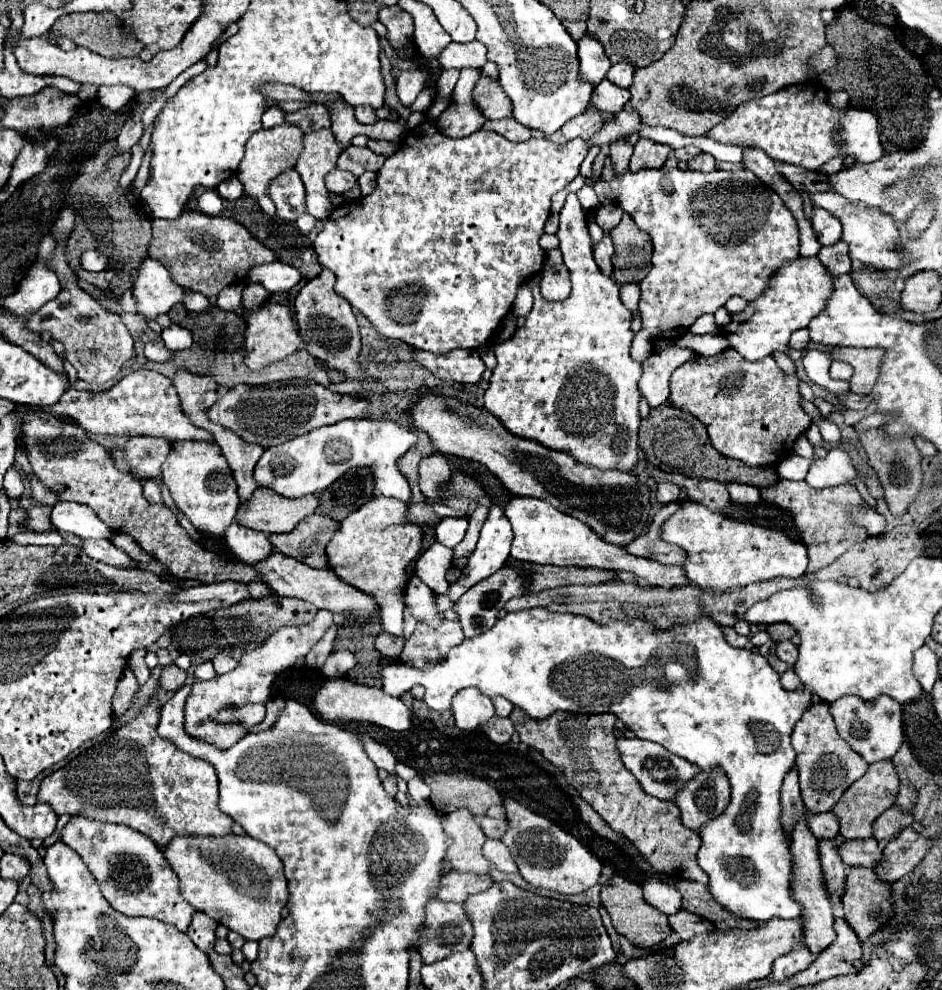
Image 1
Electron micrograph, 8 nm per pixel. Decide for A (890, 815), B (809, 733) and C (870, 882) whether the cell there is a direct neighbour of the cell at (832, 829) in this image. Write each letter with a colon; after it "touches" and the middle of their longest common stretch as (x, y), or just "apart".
A: apart
B: touches (820, 812)
C: apart

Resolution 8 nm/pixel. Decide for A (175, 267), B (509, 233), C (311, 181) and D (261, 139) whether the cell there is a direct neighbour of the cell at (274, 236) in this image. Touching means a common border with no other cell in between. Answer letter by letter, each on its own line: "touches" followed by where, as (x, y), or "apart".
A: touches (252, 234)
B: touches (316, 254)
C: apart
D: touches (259, 205)

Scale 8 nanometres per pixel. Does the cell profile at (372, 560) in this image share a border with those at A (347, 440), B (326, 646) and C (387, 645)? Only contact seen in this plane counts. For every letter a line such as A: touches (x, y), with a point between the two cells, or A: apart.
A: touches (393, 497)
B: apart
C: touches (392, 635)

